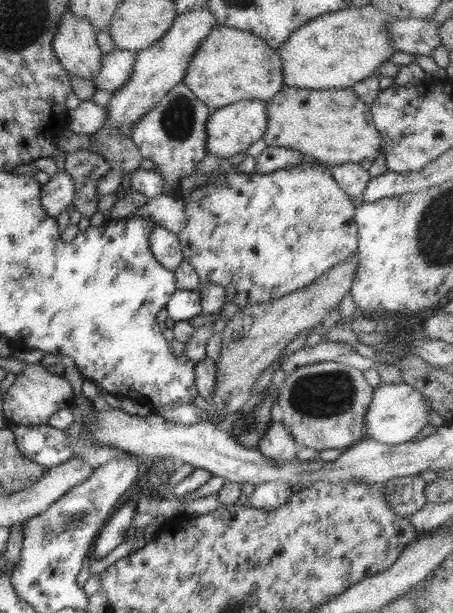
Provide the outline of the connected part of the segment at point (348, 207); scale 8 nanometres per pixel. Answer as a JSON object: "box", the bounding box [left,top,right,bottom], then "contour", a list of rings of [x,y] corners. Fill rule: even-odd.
{"box":[174,159,358,310],"contour":[[[308,159],[300,165],[282,168],[269,174],[257,172],[243,174],[235,171],[215,173],[206,180],[204,185],[198,186],[193,190],[181,193],[175,190],[174,197],[180,198],[184,202],[185,207],[185,226],[177,234],[181,243],[183,258],[197,271],[197,275],[201,279],[201,288],[207,284],[221,286],[223,291],[226,291],[226,301],[237,305],[239,310],[251,304],[262,304],[271,299],[281,299],[283,296],[287,296],[301,288],[309,287],[324,272],[331,270],[340,262],[345,262],[347,258],[357,253],[358,250],[358,228],[354,219],[356,203],[351,200],[350,196],[332,177],[331,168],[319,161]]]}

